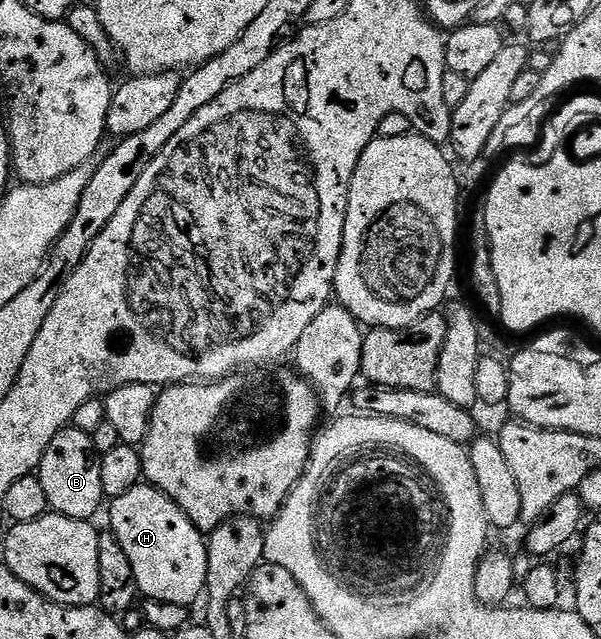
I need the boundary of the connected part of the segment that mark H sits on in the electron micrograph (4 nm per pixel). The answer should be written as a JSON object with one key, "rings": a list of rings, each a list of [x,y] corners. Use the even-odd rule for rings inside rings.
{"rings":[[[147,484],[130,488],[126,496],[111,499],[108,510],[110,532],[122,544],[122,552],[130,560],[130,568],[134,568],[134,580],[138,584],[140,594],[145,599],[166,600],[166,604],[178,604],[191,607],[205,593],[206,568],[208,567],[208,543],[205,535],[161,490]]]}

